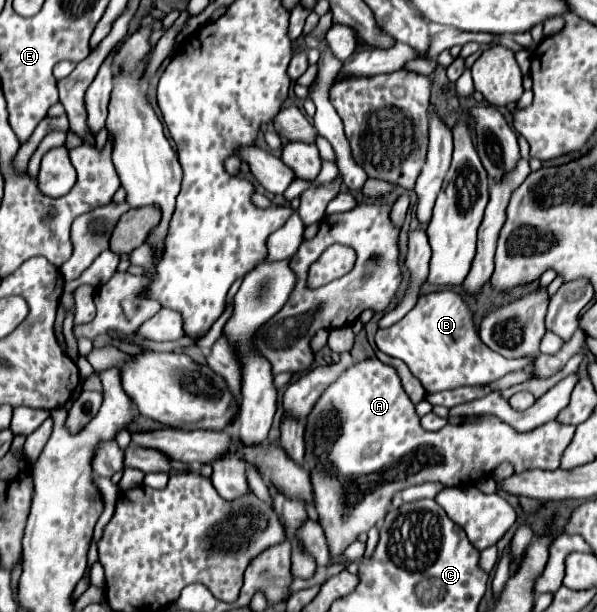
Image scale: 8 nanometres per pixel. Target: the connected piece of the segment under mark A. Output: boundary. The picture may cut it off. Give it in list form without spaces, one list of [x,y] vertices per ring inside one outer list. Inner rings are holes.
[[[367,358],[363,362],[357,362],[347,372],[339,376],[337,382],[333,382],[323,396],[317,400],[311,414],[305,418],[305,462],[311,470],[311,482],[315,490],[315,508],[321,516],[321,526],[325,530],[325,536],[329,540],[331,554],[341,554],[351,542],[355,542],[357,534],[367,532],[371,526],[377,524],[377,520],[385,518],[389,512],[389,504],[393,496],[409,486],[425,484],[425,482],[437,482],[445,488],[475,484],[483,480],[485,476],[493,474],[495,468],[503,462],[509,462],[515,472],[525,470],[557,470],[559,460],[563,458],[563,450],[571,444],[571,438],[575,436],[575,426],[563,426],[559,422],[547,422],[531,432],[515,432],[511,426],[501,422],[495,416],[481,416],[479,420],[463,422],[463,424],[445,424],[439,432],[429,432],[419,424],[419,416],[415,414],[415,406],[405,394],[401,380],[397,372],[383,364],[379,358]],[[327,420],[333,420],[337,424],[337,436],[329,446],[327,452]]]

